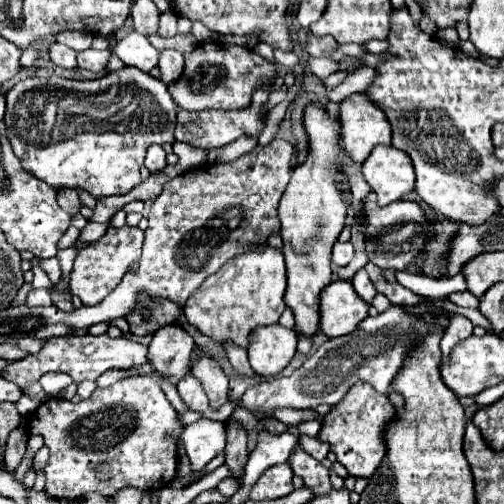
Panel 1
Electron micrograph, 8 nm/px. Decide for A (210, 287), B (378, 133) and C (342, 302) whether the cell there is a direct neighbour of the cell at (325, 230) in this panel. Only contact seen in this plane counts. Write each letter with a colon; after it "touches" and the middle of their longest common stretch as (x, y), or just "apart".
A: touches (286, 277)
B: touches (339, 135)
C: touches (319, 304)

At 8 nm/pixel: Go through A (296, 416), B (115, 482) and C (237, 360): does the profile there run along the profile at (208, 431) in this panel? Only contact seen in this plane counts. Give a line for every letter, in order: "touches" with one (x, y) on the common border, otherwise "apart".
A: apart
B: touches (175, 436)
C: apart

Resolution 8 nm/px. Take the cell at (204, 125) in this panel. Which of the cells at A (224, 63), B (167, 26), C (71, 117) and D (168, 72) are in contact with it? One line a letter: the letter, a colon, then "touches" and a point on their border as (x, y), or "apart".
A: touches (222, 108)
B: apart
C: touches (175, 124)
D: apart

